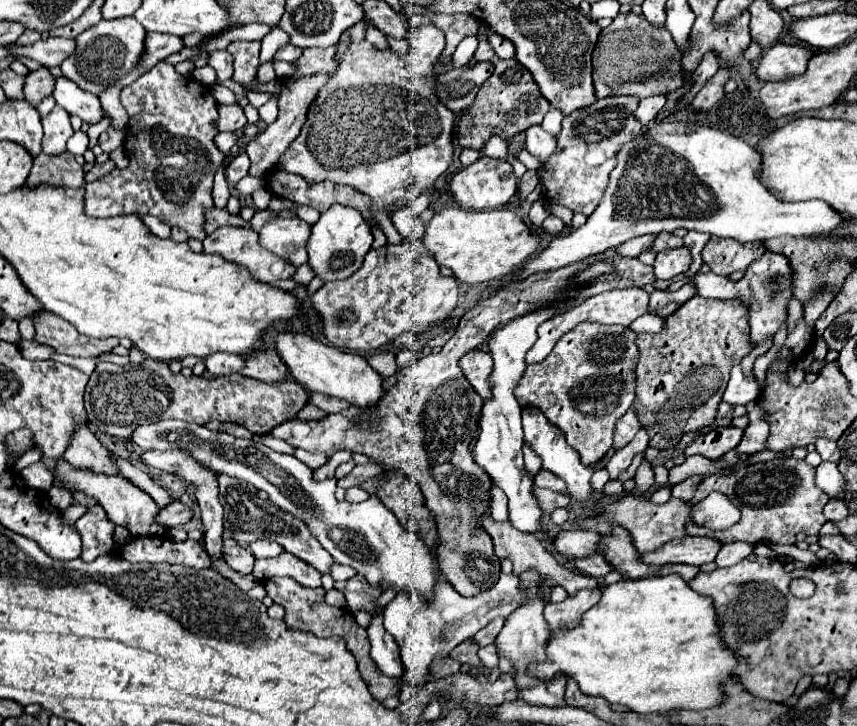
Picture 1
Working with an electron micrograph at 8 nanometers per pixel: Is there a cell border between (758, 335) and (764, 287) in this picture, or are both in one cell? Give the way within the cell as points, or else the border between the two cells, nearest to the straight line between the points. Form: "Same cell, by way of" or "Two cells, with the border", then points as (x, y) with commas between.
Same cell, by way of (757, 324), (761, 315)

